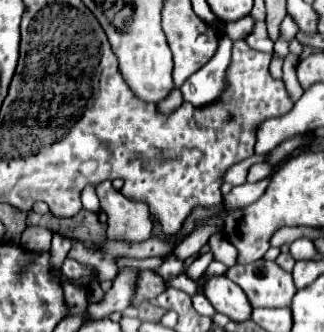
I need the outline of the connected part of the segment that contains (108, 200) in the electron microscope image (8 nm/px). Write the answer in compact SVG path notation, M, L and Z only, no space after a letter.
M111 181L97 185L97 197L101 209L107 213L107 239L109 241L145 241L151 231L149 209L145 203L127 199L119 190L111 187Z

